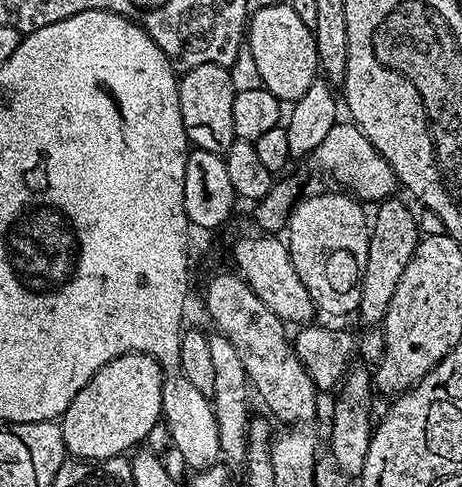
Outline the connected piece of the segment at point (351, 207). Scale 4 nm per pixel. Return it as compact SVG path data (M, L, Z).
M328 191L325 195L312 195L301 198L297 202L296 206L292 209L292 215L288 218L288 225L286 228L286 242L288 245L288 251L292 254L292 260L294 261L294 269L298 269L298 277L302 277L302 285L306 285L306 289L310 293L313 304L317 308L320 307L324 311L329 311L332 315L348 315L357 310L360 306L360 298L362 297L362 273L366 269L366 253L368 252L368 237L370 234L370 219L369 216L364 216L364 211L359 202L351 194L339 193L335 195L334 192Z

